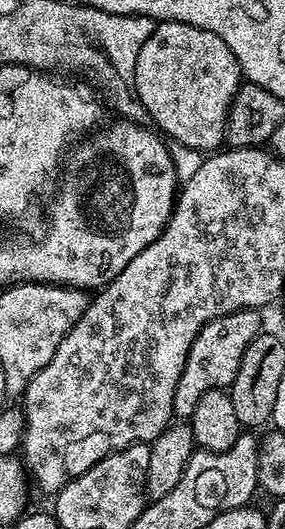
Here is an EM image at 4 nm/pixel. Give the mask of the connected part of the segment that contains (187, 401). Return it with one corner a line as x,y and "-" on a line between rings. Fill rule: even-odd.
258,309
238,310
229,316
214,318
201,332
197,332
197,340
189,348
189,356
185,360
185,368
181,372
181,380
177,380
177,392
173,394
174,417
179,420
190,420
193,408
197,408
197,400
210,390
227,390
237,376
237,368
241,368
241,356
245,356
245,348
253,344
253,340
264,329
263,318

